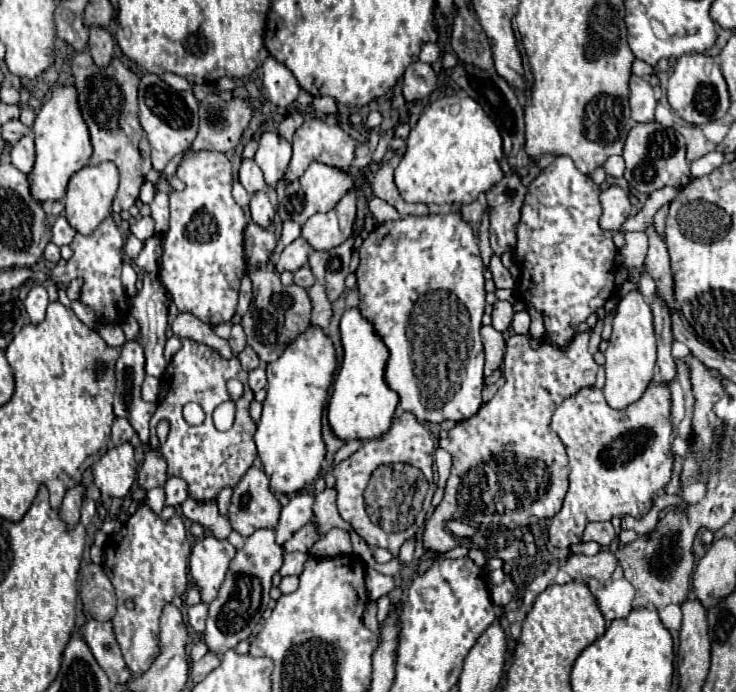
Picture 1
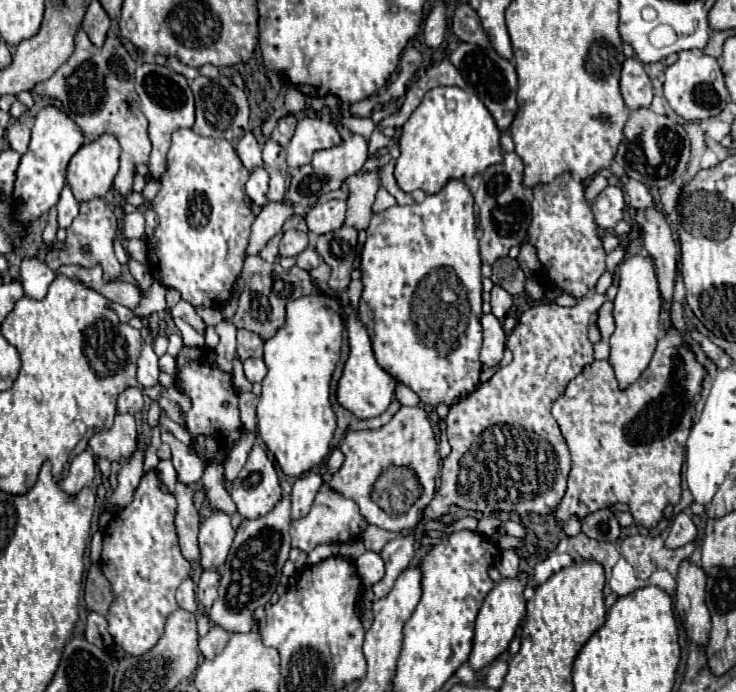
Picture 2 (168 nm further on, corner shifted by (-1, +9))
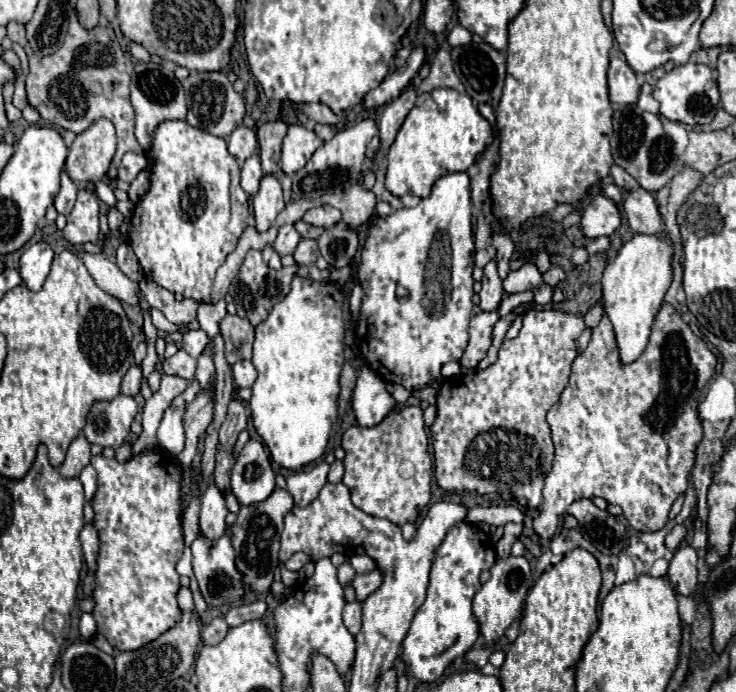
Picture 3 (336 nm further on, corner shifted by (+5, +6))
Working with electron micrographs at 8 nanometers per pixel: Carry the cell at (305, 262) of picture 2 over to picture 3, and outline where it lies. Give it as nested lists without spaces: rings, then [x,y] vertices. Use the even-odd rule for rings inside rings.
[[[302,239],[294,251],[294,259],[300,265],[312,265],[318,257],[318,245],[314,239]]]

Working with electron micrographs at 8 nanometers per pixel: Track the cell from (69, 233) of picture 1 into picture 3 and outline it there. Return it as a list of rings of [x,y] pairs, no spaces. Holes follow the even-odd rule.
[[[62,171],[62,187],[60,193],[54,199],[54,207],[58,213],[70,213],[72,205],[76,203],[76,193],[78,193],[78,185],[68,177],[66,171]]]

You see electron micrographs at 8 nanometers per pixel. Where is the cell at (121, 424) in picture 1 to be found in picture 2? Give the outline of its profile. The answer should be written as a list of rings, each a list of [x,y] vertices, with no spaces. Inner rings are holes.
[[[126,388],[118,398],[118,414],[136,414],[144,406],[142,388]]]

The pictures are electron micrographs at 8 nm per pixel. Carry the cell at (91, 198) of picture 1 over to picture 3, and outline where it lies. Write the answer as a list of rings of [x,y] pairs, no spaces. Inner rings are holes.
[[[94,121],[86,131],[78,133],[70,145],[66,171],[76,183],[96,183],[106,177],[114,153],[116,133],[112,121]]]

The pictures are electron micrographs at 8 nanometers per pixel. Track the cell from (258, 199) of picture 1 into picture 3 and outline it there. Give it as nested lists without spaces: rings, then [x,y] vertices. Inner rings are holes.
[[[254,153],[252,157],[248,157],[248,161],[244,161],[242,165],[242,189],[248,193],[248,195],[254,195],[258,185],[260,185],[260,179],[262,179],[262,167],[260,167],[260,155]]]

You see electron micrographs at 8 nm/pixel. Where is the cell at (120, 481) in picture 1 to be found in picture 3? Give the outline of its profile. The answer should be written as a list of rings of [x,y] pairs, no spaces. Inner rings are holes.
[[[116,395],[112,401],[96,401],[86,417],[84,435],[90,443],[118,449],[130,435],[130,423],[138,403],[130,395]]]

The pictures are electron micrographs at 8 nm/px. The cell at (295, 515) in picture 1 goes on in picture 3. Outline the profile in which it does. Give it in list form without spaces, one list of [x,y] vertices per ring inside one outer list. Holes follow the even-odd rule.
[[[322,461],[322,463],[316,463],[312,467],[308,467],[308,469],[290,473],[286,477],[288,491],[294,497],[296,505],[304,507],[304,505],[308,505],[310,501],[316,499],[316,493],[320,493],[320,489],[326,483],[328,469],[330,469],[330,465],[326,461]]]

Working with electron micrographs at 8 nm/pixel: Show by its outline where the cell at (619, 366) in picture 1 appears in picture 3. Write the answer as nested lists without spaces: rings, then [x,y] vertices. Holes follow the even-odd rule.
[[[634,233],[630,241],[626,241],[616,259],[608,263],[604,277],[602,277],[602,291],[604,291],[604,309],[610,317],[616,341],[620,349],[622,363],[636,361],[651,333],[652,321],[662,307],[664,295],[672,281],[672,245],[666,241],[664,235],[644,235]]]

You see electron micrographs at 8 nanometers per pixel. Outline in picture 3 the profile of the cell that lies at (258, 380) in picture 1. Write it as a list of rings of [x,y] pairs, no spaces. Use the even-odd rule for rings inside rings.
[[[238,361],[232,365],[232,373],[234,373],[234,383],[238,387],[252,387],[256,381],[256,369],[252,365],[252,361]]]

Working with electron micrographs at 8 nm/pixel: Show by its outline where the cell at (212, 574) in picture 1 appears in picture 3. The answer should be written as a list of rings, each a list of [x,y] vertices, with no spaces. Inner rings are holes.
[[[210,483],[202,495],[202,511],[200,511],[200,533],[208,539],[218,539],[226,531],[226,515],[228,507],[222,491]]]

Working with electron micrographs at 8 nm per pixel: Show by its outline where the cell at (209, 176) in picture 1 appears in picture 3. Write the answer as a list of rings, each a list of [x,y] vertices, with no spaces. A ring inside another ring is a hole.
[[[162,121],[154,131],[150,155],[150,187],[142,201],[134,207],[128,245],[136,253],[148,279],[156,281],[170,293],[180,293],[198,303],[208,303],[216,269],[236,247],[242,231],[246,229],[246,217],[250,215],[248,195],[240,187],[238,161],[228,153],[222,137],[204,133],[186,121]]]

